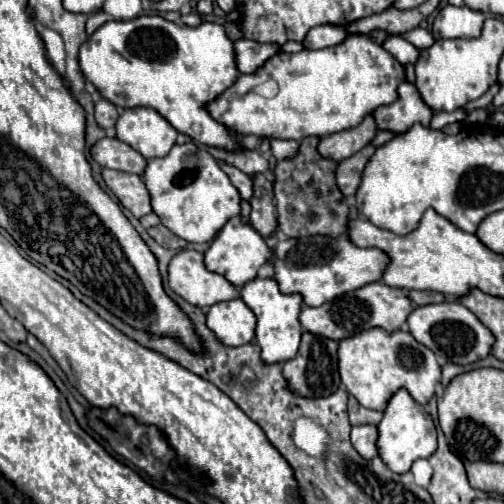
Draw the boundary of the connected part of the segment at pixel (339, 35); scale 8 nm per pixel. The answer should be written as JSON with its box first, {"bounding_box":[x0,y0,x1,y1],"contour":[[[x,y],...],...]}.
{"bounding_box":[304,25,348,49],"contour":[[[320,25],[308,31],[306,39],[304,39],[304,47],[306,49],[324,49],[324,47],[332,47],[332,45],[340,45],[340,41],[344,41],[344,37],[348,37],[346,27],[342,25]]]}

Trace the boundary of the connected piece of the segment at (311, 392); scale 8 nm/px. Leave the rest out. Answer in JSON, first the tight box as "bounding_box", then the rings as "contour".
{"bounding_box":[282,331,340,397],"contour":[[[304,331],[298,355],[294,359],[286,361],[282,367],[284,377],[290,383],[290,389],[302,397],[326,397],[326,395],[334,393],[340,387],[336,349],[338,349],[336,341],[332,341],[328,337],[316,337],[314,333]]]}

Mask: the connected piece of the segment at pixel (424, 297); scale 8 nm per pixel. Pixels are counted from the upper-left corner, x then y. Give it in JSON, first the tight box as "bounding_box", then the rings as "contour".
{"bounding_box":[408,291,446,305],"contour":[[[410,291],[408,297],[416,303],[416,305],[430,305],[430,303],[442,303],[446,297],[442,293],[434,293],[434,291]]]}

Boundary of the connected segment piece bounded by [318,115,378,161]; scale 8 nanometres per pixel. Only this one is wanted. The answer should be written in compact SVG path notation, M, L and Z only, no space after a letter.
M368 115L358 127L354 129L346 129L328 137L322 137L318 151L334 161L344 161L348 157L352 157L354 153L358 153L364 145L368 145L378 133L378 125L374 121L372 115Z

